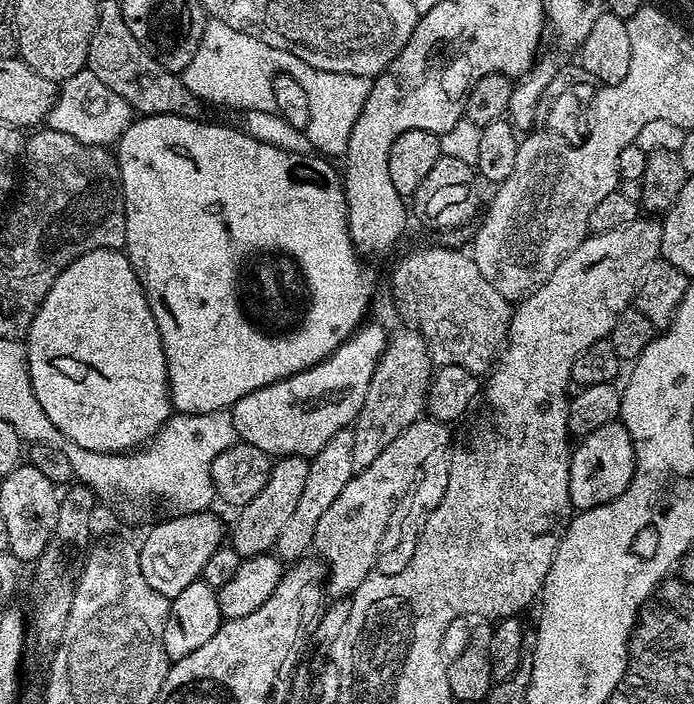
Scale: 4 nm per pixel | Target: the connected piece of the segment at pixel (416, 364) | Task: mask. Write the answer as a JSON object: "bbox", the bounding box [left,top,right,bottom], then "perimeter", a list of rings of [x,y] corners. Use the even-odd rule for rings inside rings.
{"bbox":[351,326,434,469],"perimeter":[[[404,326],[401,332],[392,332],[382,358],[376,360],[374,378],[370,378],[370,390],[366,390],[366,402],[351,425],[354,438],[353,469],[370,466],[406,426],[421,419],[426,408],[428,385],[434,375],[432,355],[428,352],[428,343],[411,326]]]}

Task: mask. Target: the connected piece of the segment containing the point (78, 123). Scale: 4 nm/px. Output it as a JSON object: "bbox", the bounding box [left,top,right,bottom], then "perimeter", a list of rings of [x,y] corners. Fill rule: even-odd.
{"bbox":[46,66,134,146],"perimeter":[[[86,66],[78,74],[74,74],[74,78],[59,85],[58,95],[48,112],[46,124],[62,134],[70,134],[70,138],[83,144],[112,146],[119,141],[133,119],[134,109],[126,102],[126,98],[122,98],[122,94],[114,94],[114,90],[110,90],[110,86],[101,82],[98,74],[94,74]]]}

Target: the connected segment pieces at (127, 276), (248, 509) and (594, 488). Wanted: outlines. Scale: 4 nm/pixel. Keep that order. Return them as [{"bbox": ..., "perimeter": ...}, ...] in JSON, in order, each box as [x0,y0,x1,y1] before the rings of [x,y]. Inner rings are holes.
[{"bbox":[26,248,173,454],"perimeter":[[[115,248],[106,250],[94,250],[90,254],[82,254],[58,278],[54,278],[54,286],[50,286],[50,294],[42,302],[38,314],[34,314],[34,322],[30,326],[26,337],[28,349],[28,369],[30,370],[30,382],[34,386],[34,396],[38,398],[38,406],[58,426],[62,435],[82,446],[82,450],[94,450],[95,452],[111,452],[113,454],[128,454],[148,443],[153,436],[160,432],[169,416],[173,415],[172,397],[168,395],[168,367],[166,366],[166,354],[162,350],[162,338],[158,334],[158,322],[154,322],[154,314],[150,310],[150,302],[146,298],[144,288],[140,285],[138,274],[134,266],[128,260],[123,251]]]},{"bbox":[230,456,310,558],"perimeter":[[[282,456],[273,463],[270,478],[266,486],[262,486],[258,498],[254,498],[246,507],[239,509],[235,513],[236,521],[232,526],[230,524],[230,547],[238,550],[241,558],[262,556],[275,549],[287,520],[298,507],[309,474],[310,463],[302,456]]]},{"bbox":[568,420,636,510],"perimeter":[[[619,420],[610,422],[606,426],[598,426],[594,434],[579,437],[580,444],[571,449],[568,458],[570,470],[570,502],[573,509],[583,510],[602,506],[606,502],[614,502],[618,494],[630,486],[630,478],[634,478],[636,469],[636,455],[630,434],[626,426]]]}]

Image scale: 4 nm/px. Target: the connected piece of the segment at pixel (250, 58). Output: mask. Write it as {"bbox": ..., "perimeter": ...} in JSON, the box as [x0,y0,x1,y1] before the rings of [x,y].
{"bbox":[182,19,300,113],"perimeter":[[[209,19],[204,25],[202,42],[198,42],[198,51],[194,53],[194,58],[190,58],[190,66],[184,68],[182,79],[186,90],[190,90],[190,94],[194,94],[205,105],[225,104],[228,108],[240,108],[241,113],[250,110],[275,112],[272,79],[289,70],[296,70],[292,68],[299,69],[300,67],[300,59],[294,54],[266,46],[266,42],[258,38],[250,38],[250,34],[242,34],[242,30],[234,30],[231,26],[226,26],[226,22]]]}

